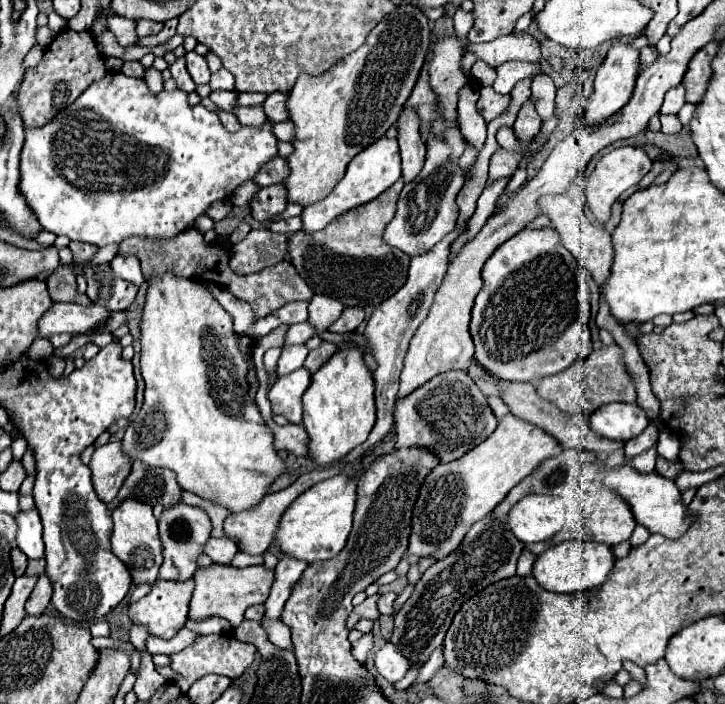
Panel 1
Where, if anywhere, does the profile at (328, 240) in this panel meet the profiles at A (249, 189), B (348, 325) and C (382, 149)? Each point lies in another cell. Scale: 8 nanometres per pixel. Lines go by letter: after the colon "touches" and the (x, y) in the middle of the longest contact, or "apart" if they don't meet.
A: apart
B: touches (355, 305)
C: touches (351, 209)

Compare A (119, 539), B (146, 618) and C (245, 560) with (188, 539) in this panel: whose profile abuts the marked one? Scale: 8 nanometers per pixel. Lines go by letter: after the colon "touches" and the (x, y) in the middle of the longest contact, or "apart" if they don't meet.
A: touches (161, 548)
B: touches (175, 580)
C: apart

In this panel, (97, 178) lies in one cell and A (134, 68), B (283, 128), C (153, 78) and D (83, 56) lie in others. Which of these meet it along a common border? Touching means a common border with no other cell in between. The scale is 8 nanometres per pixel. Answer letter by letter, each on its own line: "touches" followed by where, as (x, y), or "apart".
A: touches (130, 76)
B: touches (273, 133)
C: touches (149, 87)
D: touches (69, 104)

